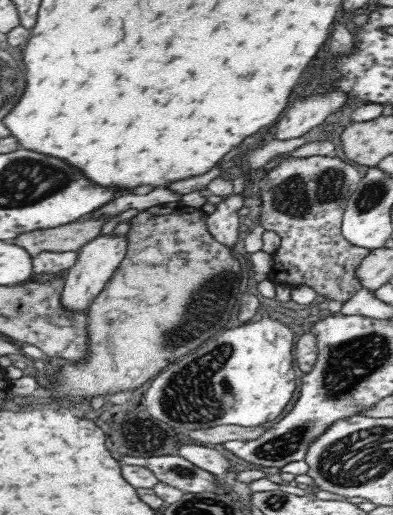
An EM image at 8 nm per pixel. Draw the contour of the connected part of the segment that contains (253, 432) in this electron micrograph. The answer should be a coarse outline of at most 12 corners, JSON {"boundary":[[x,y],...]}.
{"boundary":[[221,425],[185,432],[203,443],[221,444],[261,438],[262,426]]}

